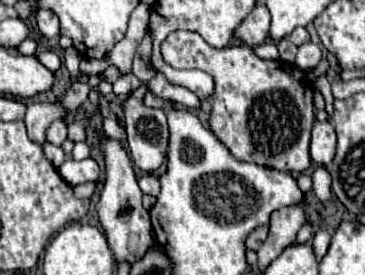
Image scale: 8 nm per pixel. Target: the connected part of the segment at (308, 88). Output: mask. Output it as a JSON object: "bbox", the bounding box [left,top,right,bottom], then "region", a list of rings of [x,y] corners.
{"bbox":[161,32,315,172],"region":[[[171,32],[161,42],[161,56],[163,60],[177,68],[199,68],[209,72],[215,80],[215,94],[213,94],[213,110],[211,110],[211,130],[213,134],[229,148],[229,152],[243,162],[255,162],[267,168],[275,168],[281,172],[303,172],[311,166],[309,145],[315,112],[313,112],[313,86],[307,80],[305,72],[299,70],[295,64],[283,60],[263,60],[259,58],[251,46],[247,44],[233,44],[221,50],[209,46],[199,34],[195,32]]]}

